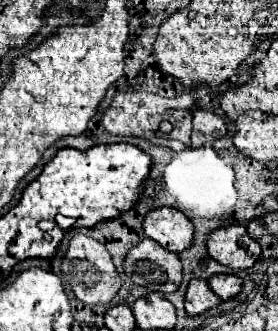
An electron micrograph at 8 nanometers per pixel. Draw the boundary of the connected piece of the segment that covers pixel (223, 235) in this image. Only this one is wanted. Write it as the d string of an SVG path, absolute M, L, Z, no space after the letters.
M230 225L210 233L208 253L212 253L212 259L218 263L236 271L244 271L262 257L262 247L248 235L246 227Z

